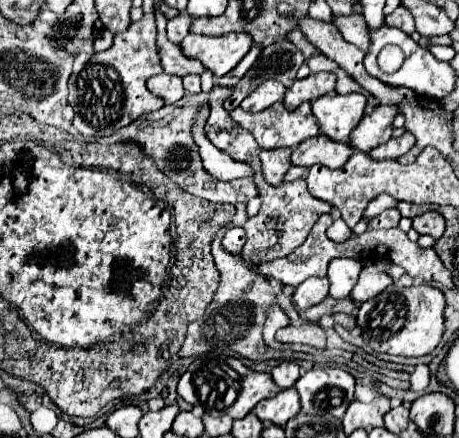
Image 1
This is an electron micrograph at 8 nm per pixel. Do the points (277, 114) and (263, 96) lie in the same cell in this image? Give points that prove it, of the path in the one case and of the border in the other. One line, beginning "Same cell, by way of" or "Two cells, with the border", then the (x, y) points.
Two cells, with the border (240, 107), (242, 109), (245, 109), (247, 112), (255, 113), (265, 111), (267, 108), (273, 106), (273, 104), (282, 102)

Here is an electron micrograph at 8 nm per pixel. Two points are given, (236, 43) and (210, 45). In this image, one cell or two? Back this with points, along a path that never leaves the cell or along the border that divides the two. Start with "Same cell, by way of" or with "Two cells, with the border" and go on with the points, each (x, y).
Same cell, by way of (223, 52)

